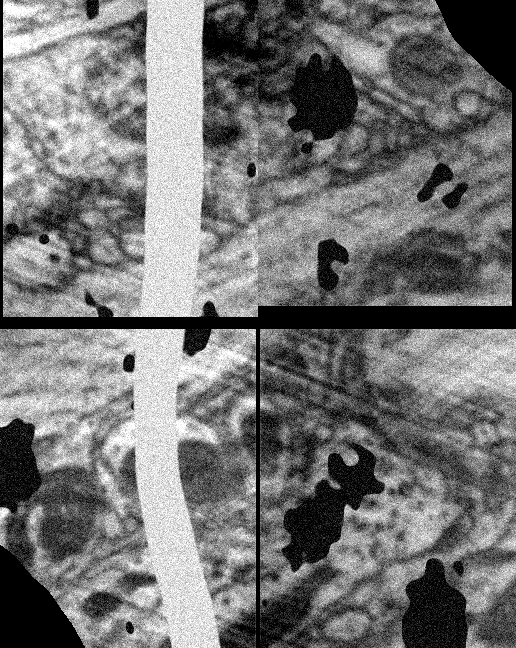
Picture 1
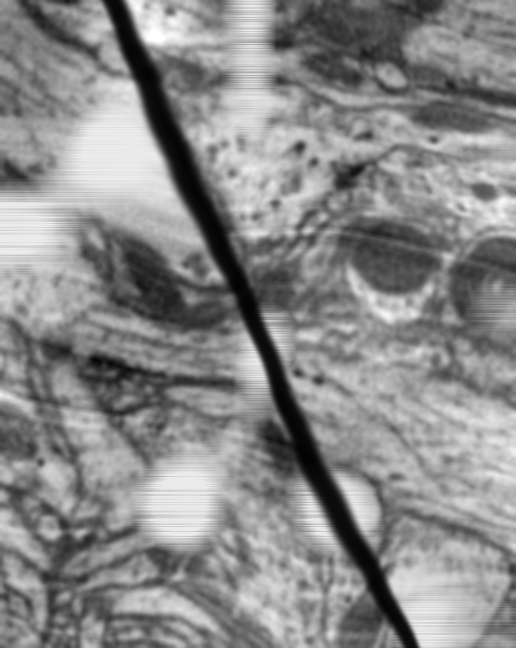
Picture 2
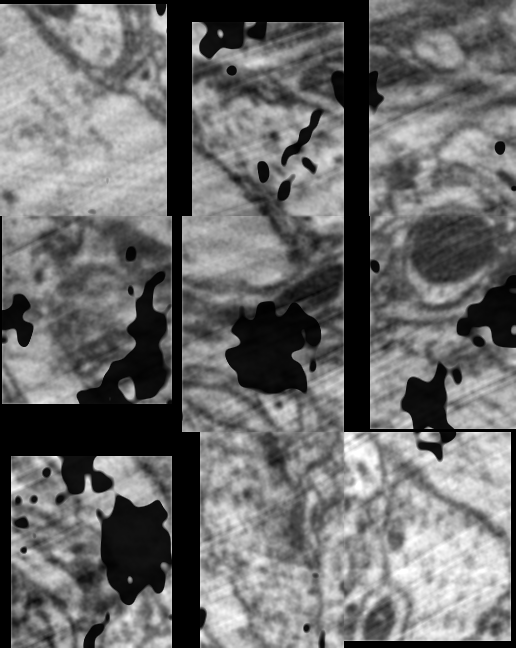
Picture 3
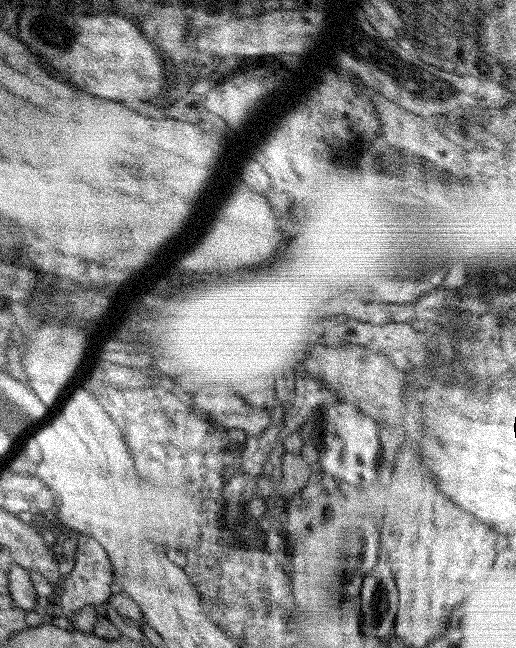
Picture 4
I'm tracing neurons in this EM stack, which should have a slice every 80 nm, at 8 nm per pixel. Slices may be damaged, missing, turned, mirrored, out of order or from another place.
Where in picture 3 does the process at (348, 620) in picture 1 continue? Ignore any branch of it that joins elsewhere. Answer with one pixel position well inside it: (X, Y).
(436, 45)

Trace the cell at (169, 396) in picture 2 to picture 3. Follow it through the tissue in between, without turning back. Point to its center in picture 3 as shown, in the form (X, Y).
(227, 407)

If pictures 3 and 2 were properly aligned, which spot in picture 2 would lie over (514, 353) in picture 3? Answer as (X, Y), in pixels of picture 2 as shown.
(485, 380)

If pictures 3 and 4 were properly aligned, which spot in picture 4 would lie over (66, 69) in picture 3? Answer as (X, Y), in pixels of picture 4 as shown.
(75, 104)

